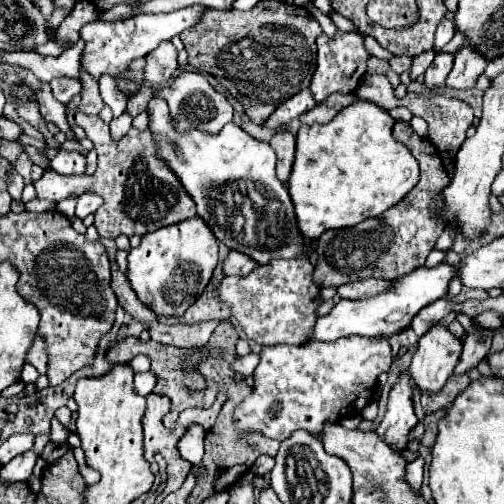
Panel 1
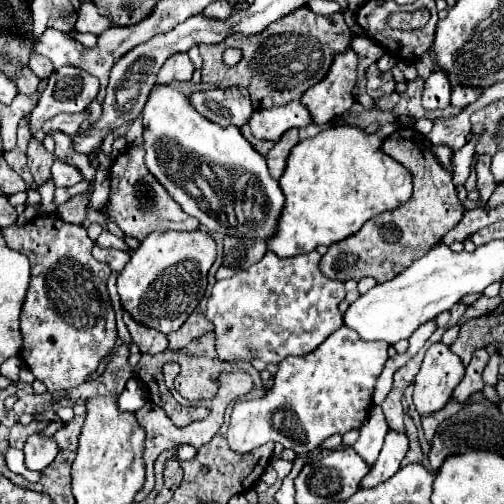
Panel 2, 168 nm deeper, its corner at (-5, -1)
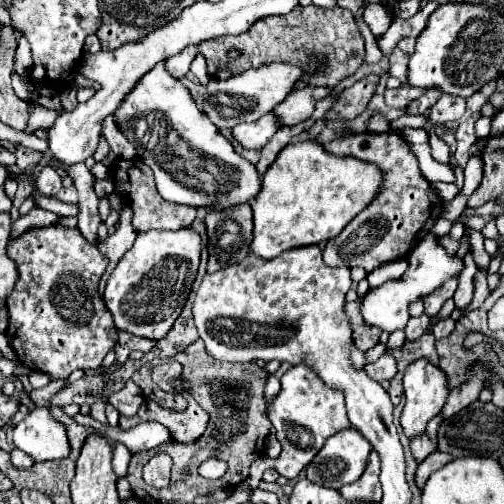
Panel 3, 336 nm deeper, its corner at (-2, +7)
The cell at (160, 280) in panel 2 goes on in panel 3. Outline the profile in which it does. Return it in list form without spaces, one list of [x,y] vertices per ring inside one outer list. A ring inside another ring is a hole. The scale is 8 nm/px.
[[[192,228],[176,232],[140,232],[134,246],[122,256],[104,288],[104,302],[112,312],[116,328],[134,336],[154,340],[164,338],[188,300],[200,266],[200,250],[200,234]]]

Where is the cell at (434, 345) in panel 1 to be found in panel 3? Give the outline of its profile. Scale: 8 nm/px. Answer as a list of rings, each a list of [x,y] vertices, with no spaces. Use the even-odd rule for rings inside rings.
[[[418,358],[416,362],[412,362],[406,368],[406,374],[404,374],[404,396],[406,396],[406,400],[404,400],[404,410],[402,410],[400,424],[402,424],[404,432],[406,432],[406,436],[414,438],[420,432],[424,432],[426,422],[442,410],[442,406],[444,406],[444,402],[448,398],[448,376],[446,376],[446,372],[440,366],[432,364],[430,360]]]

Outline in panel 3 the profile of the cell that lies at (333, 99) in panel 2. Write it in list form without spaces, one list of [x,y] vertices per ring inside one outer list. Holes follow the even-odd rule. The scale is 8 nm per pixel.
[[[328,86],[312,88],[312,90],[294,90],[286,96],[286,100],[282,100],[274,108],[274,112],[280,114],[280,122],[284,126],[300,124],[312,116],[316,100],[330,96],[330,92],[332,92],[332,88],[328,88]]]

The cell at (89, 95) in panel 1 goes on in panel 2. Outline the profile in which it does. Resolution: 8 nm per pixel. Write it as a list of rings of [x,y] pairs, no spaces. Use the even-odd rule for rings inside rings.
[[[85,110],[81,114],[57,114],[51,120],[45,120],[45,124],[43,124],[41,130],[47,136],[51,136],[55,130],[63,132],[63,134],[69,134],[69,136],[75,136],[75,132],[79,132],[81,122],[87,120],[87,118],[89,118],[89,114]]]

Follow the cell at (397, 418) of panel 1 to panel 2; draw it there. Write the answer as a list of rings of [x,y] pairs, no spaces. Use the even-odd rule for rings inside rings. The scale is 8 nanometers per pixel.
[[[389,430],[377,462],[373,464],[371,472],[361,480],[361,488],[375,488],[377,484],[389,480],[401,468],[399,464],[405,452],[407,452],[407,436],[403,432]]]

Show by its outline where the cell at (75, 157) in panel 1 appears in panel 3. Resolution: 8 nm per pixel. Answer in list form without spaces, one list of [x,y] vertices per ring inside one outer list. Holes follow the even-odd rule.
[[[44,166],[36,176],[36,186],[40,192],[48,196],[56,196],[56,192],[62,188],[62,176],[52,166]]]

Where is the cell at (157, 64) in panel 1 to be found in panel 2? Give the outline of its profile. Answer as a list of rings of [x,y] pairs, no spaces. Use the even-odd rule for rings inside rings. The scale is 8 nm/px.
[[[177,54],[177,56],[171,56],[167,60],[167,64],[161,66],[159,74],[157,74],[157,84],[169,84],[169,82],[175,82],[175,80],[191,80],[193,76],[193,62],[189,60],[187,54]]]

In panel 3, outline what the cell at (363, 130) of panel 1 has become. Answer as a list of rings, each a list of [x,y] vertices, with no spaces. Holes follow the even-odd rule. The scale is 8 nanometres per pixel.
[[[314,138],[288,144],[262,178],[262,190],[252,200],[254,242],[252,252],[272,260],[284,250],[332,240],[380,192],[384,172],[356,156],[334,156]]]

